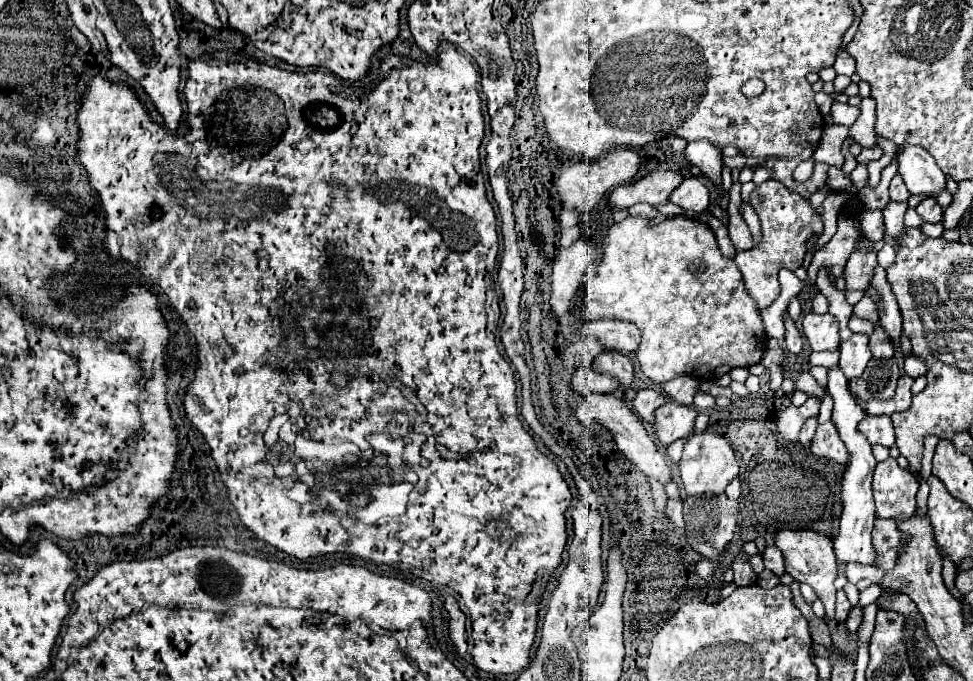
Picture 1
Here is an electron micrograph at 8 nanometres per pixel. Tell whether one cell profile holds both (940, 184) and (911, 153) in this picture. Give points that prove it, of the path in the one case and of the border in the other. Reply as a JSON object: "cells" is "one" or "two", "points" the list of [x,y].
{"cells":"one","points":[[940,183],[924,166]]}

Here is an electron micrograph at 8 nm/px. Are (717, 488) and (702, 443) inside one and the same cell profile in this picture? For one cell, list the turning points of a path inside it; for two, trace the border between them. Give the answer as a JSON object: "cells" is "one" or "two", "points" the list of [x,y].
{"cells":"one","points":[[713,463]]}

